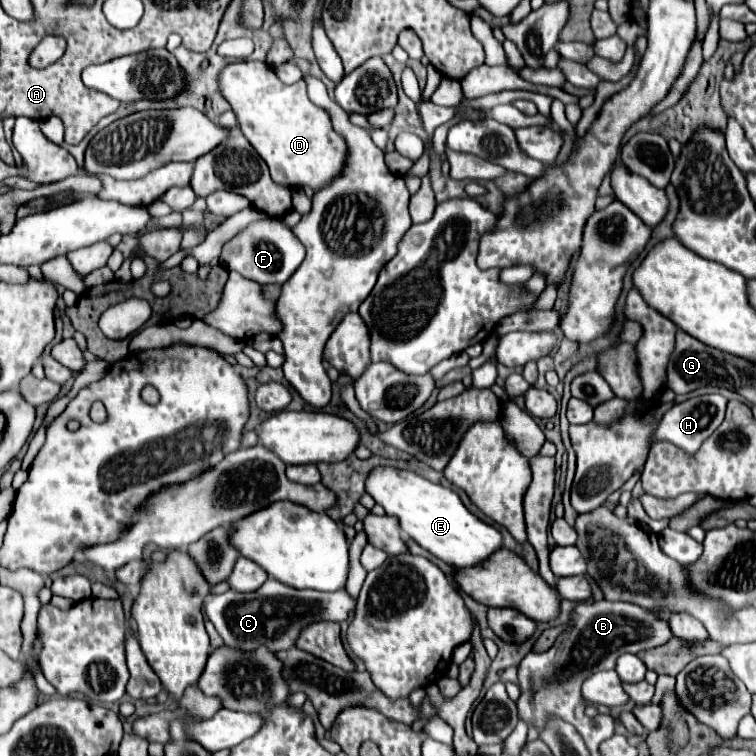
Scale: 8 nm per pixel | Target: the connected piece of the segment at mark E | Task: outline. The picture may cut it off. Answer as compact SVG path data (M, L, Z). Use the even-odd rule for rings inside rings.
M376 467L368 475L366 493L370 493L374 501L386 509L386 515L400 519L400 527L408 537L456 569L476 567L504 547L502 533L470 513L456 491L432 483L412 471Z

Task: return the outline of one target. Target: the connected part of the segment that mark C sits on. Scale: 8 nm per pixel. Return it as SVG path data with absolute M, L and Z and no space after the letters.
M268 579L260 589L252 593L236 593L226 591L220 595L210 595L206 601L206 617L212 621L220 637L228 647L236 647L242 651L256 649L266 645L272 651L288 649L294 645L298 633L314 623L314 621L344 621L354 611L354 601L348 593L334 591L314 591L314 589L292 589L276 579Z

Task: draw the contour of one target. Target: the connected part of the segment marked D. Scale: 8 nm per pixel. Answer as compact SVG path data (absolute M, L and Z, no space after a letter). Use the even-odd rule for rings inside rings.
M240 61L220 73L220 89L230 101L244 137L266 161L278 185L320 191L344 171L348 159L346 139L332 129L330 113L308 99L304 79L294 85L282 85L266 63Z

